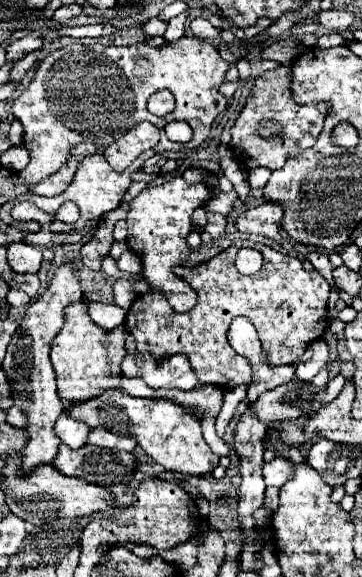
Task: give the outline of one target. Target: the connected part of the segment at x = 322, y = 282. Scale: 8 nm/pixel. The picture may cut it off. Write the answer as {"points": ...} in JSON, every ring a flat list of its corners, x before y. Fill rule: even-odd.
{"points":[[236,241,210,261,196,267,180,265,174,269,174,273,176,277,192,283,192,289,198,293,196,307,186,313,176,313,164,295,150,287,146,293,136,295,126,315,126,329,134,335,138,351,148,351,156,357,174,353,188,355,190,365,202,385,212,383,216,387,236,387,250,383,252,369,248,359,236,357,236,351,230,349,226,339,230,321,238,315,248,317,256,327,272,365,298,363,300,355,328,329,328,281,316,271,306,271,298,257,278,253,268,245],[240,247,256,249,264,257,262,269,252,277,244,277,234,265,234,257]]}

